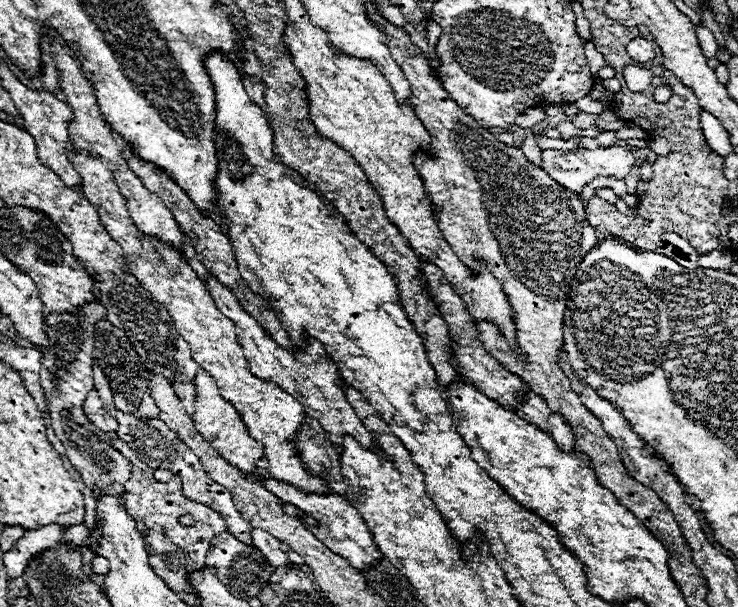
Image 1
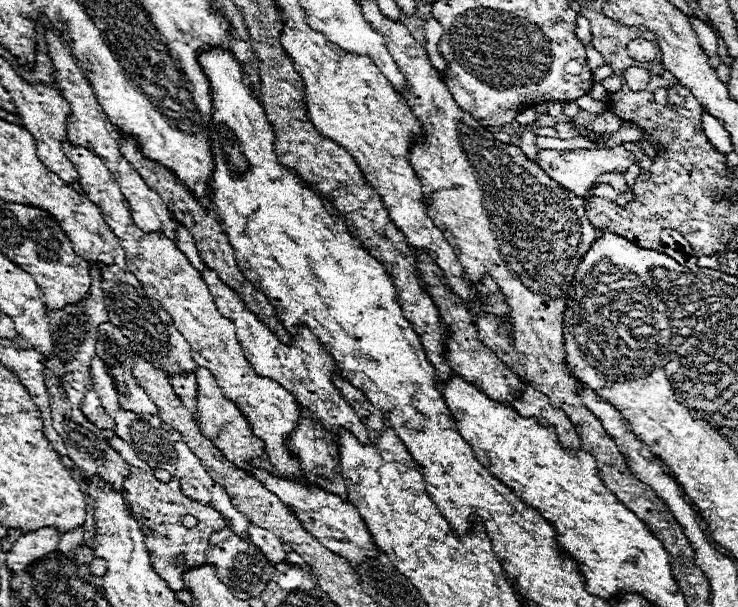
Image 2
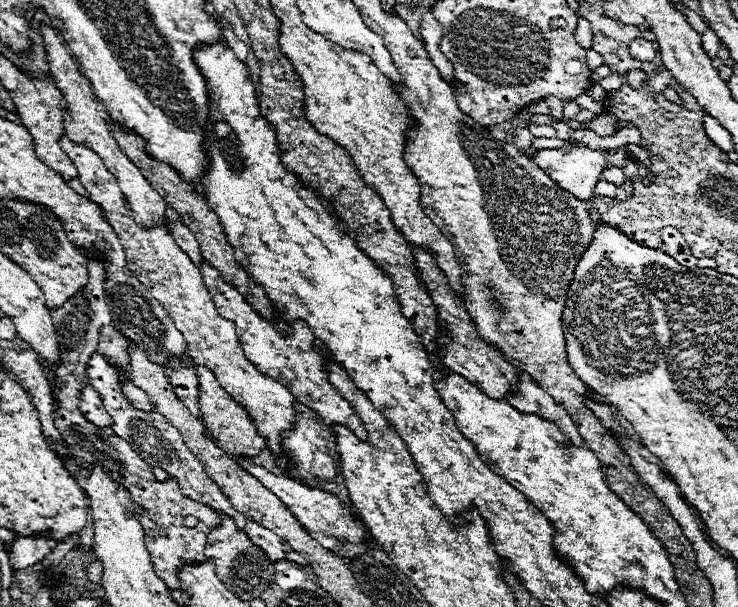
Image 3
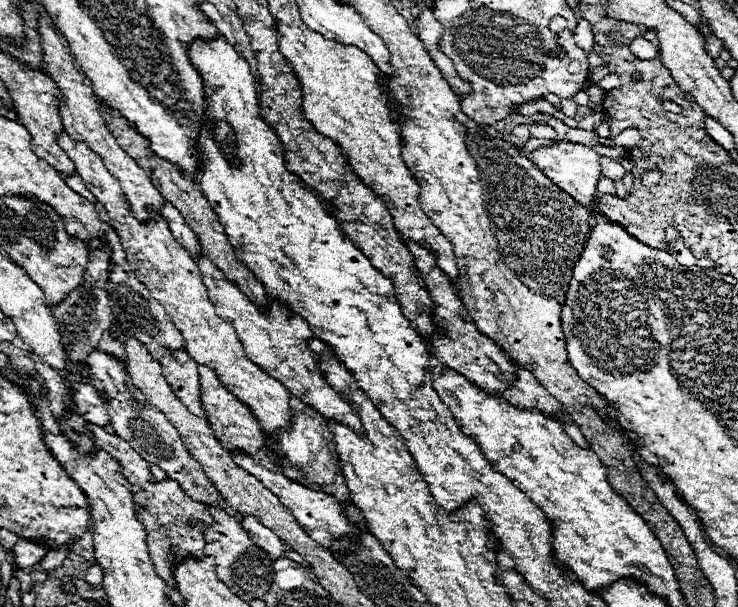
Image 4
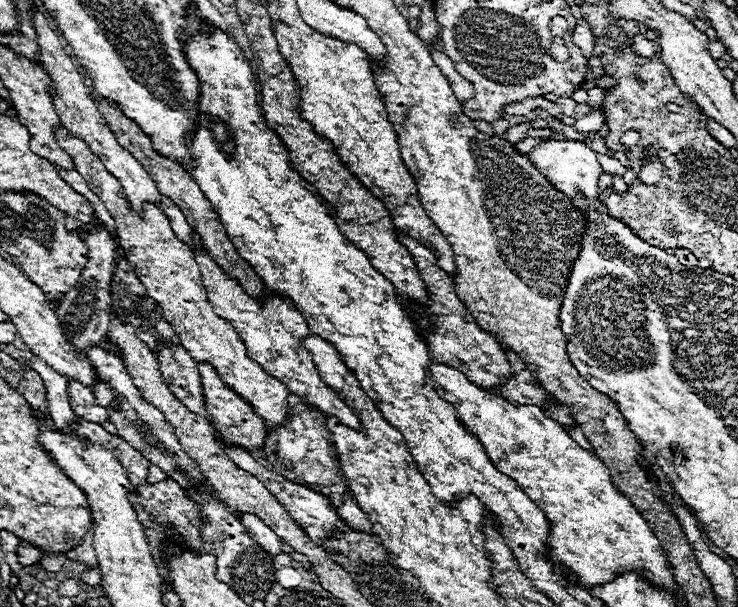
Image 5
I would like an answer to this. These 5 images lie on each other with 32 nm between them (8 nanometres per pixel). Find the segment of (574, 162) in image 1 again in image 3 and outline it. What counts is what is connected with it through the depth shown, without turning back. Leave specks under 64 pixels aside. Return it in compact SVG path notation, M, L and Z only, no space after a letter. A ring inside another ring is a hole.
M562 146L562 148L542 148L536 150L532 160L550 176L560 188L566 188L566 192L572 192L574 198L588 202L594 198L594 186L600 180L600 174L604 168L618 166L624 168L634 161L634 156L625 147L620 147L614 154L600 154L590 148L580 148L580 146Z

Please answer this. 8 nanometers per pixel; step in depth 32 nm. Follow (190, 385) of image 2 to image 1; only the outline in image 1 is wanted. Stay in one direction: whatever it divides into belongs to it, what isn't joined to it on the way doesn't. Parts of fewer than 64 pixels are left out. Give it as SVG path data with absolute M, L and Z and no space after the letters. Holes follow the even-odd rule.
M174 382L174 392L176 396L182 400L184 408L188 414L192 414L196 408L194 408L194 400L196 400L196 386L194 382Z

